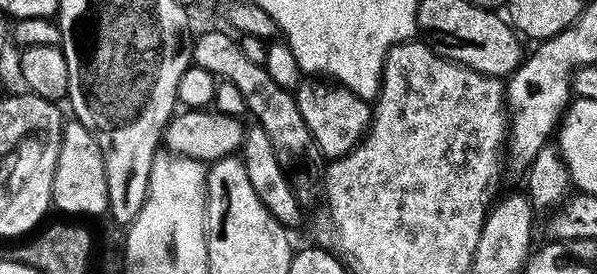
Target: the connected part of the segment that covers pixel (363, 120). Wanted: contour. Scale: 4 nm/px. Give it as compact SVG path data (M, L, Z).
M320 76L305 77L294 93L302 120L306 120L306 128L310 128L310 136L314 136L325 159L341 158L359 147L360 139L368 133L368 126L372 123L372 106L365 99Z

